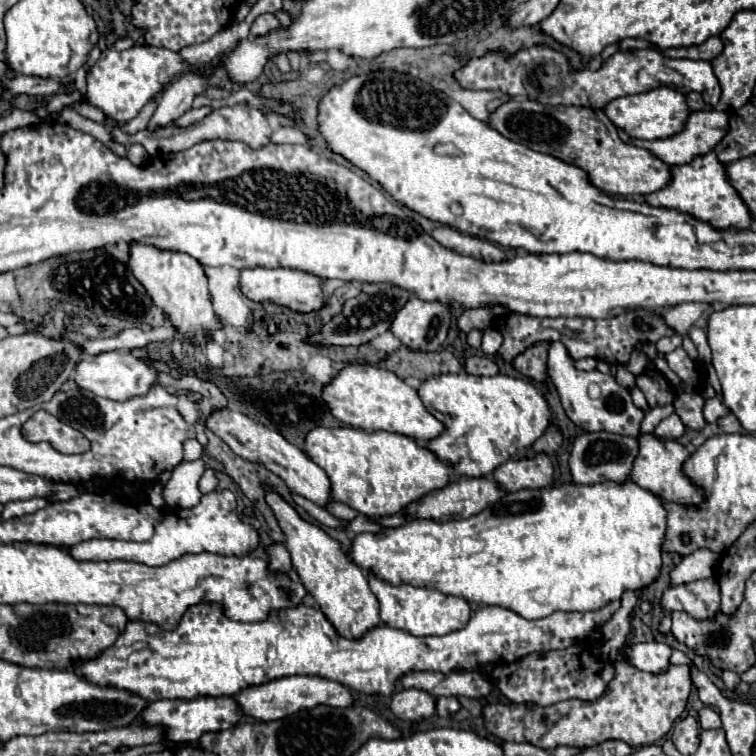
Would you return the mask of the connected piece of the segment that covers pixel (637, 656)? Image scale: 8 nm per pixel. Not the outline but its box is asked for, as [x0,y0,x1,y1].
[628,642,672,674]

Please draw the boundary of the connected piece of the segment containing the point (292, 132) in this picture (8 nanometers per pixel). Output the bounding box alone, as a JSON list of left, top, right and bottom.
[272,128,310,146]

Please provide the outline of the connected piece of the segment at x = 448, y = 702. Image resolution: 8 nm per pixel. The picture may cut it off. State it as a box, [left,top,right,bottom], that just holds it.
[436,696,462,716]

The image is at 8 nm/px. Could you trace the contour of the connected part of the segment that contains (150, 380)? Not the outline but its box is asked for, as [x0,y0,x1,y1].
[76,352,158,400]

